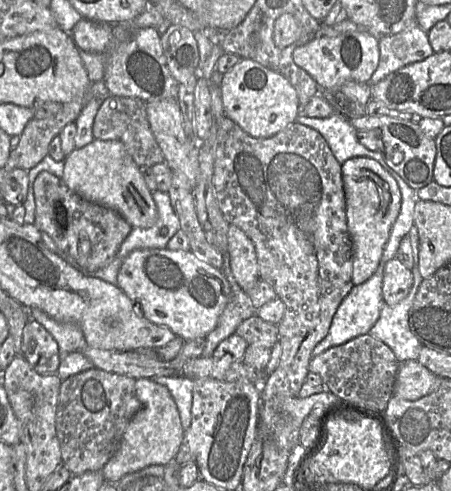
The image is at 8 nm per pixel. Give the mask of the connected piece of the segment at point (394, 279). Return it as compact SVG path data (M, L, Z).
M397 257L389 260L384 267L382 295L385 304L392 306L403 300L413 284L411 270L406 268Z

